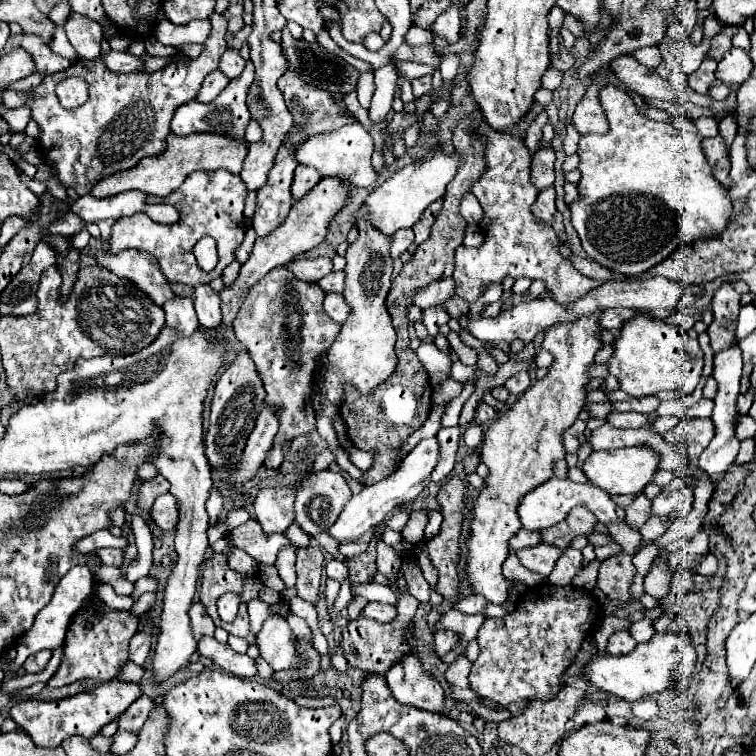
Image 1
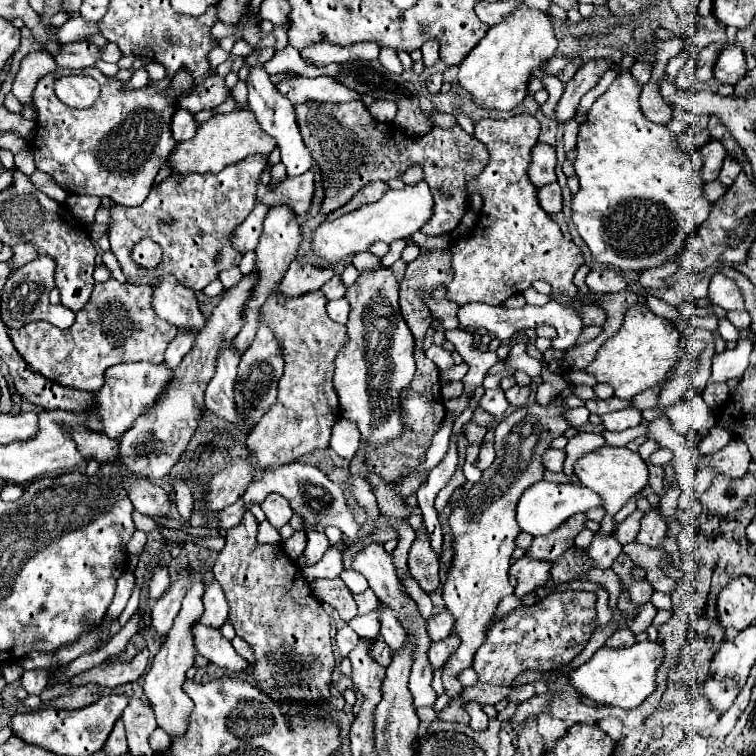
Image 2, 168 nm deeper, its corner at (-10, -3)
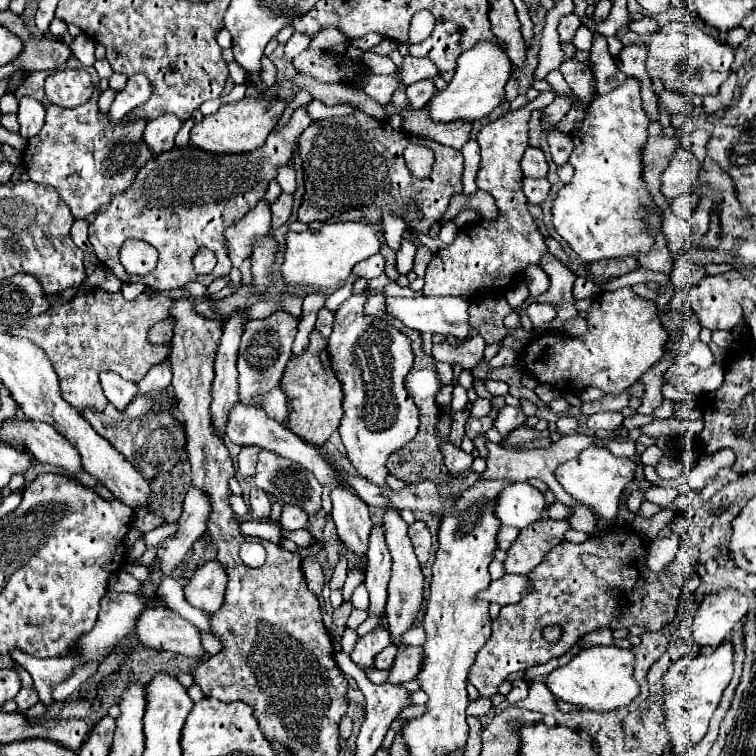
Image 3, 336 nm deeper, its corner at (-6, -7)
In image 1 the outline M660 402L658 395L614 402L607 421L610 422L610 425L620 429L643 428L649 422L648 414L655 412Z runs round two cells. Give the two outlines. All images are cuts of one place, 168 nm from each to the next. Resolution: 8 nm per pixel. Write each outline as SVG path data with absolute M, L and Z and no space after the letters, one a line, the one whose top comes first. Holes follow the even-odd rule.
M646 396L644 398L630 398L625 402L612 403L611 413L622 412L638 412L643 414L650 414L656 411L661 400L657 396Z
M638 412L611 413L607 416L610 425L620 429L638 429L648 424L648 414Z

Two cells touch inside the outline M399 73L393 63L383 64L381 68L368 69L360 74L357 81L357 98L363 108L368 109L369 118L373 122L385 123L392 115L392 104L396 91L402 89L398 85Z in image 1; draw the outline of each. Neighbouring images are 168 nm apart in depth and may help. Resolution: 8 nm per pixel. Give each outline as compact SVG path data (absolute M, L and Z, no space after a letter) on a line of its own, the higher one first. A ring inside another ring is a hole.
M393 63L383 64L373 71L375 89L369 106L369 118L373 122L385 123L392 115L392 104L396 91L402 89L398 85L399 73Z
M368 69L360 74L357 81L357 98L363 108L369 108L375 89L374 69Z

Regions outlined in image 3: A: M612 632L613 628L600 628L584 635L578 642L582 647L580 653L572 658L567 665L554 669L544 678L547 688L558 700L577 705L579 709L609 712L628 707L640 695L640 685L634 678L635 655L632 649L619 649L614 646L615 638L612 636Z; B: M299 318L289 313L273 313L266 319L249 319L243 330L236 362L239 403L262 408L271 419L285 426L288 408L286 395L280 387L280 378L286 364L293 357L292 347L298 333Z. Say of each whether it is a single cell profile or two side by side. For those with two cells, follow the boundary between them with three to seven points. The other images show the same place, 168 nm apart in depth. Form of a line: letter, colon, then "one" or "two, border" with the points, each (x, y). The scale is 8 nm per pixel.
A: two, border (613, 646), (598, 644), (582, 648)
B: two, border (279, 384), (260, 400), (260, 405)

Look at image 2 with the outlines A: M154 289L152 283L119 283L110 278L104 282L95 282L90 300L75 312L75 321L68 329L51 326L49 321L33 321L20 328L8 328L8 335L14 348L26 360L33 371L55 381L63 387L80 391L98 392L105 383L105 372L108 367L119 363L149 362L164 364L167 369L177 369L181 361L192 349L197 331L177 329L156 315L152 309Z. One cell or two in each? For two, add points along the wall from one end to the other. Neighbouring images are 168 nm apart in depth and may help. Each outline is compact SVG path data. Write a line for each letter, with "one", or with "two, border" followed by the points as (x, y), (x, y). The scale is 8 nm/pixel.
A: two, border (178, 329), (163, 353), (163, 363)

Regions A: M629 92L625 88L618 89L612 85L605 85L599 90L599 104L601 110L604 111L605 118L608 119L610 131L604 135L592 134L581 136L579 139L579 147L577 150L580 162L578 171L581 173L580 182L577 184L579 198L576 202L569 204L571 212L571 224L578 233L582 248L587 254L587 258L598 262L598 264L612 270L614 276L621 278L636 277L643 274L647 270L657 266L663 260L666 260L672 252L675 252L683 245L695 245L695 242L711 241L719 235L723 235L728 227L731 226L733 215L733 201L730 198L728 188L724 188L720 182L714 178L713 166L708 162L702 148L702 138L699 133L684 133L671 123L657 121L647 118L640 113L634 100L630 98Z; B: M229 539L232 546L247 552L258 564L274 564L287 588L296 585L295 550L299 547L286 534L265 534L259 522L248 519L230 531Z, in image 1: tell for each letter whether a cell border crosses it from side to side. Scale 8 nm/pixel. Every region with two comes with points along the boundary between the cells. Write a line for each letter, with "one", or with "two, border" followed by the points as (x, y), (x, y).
A: one
B: two, border (294, 550), (290, 546), (284, 546), (276, 555), (274, 559), (275, 564)

